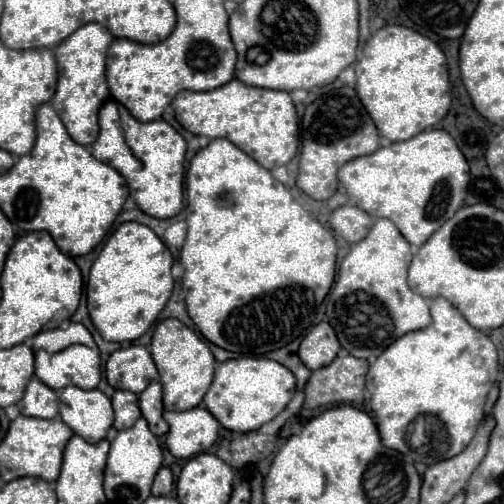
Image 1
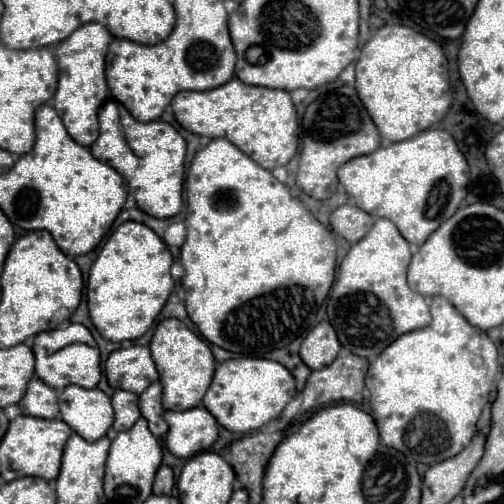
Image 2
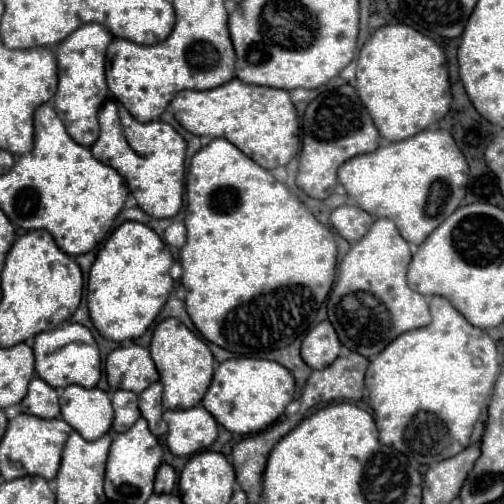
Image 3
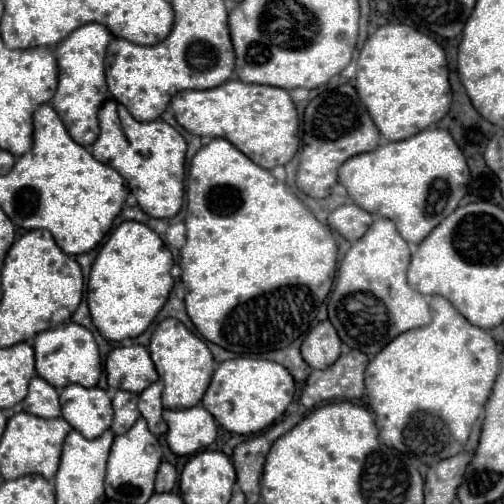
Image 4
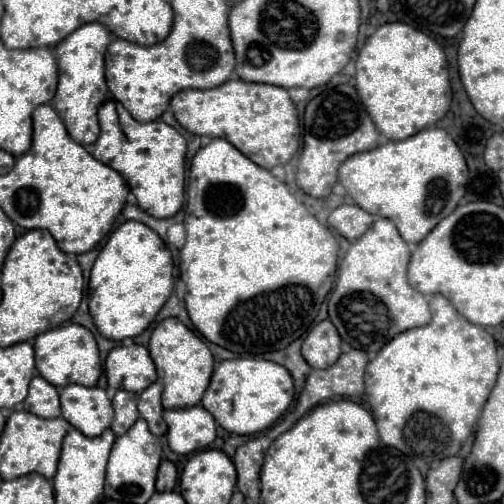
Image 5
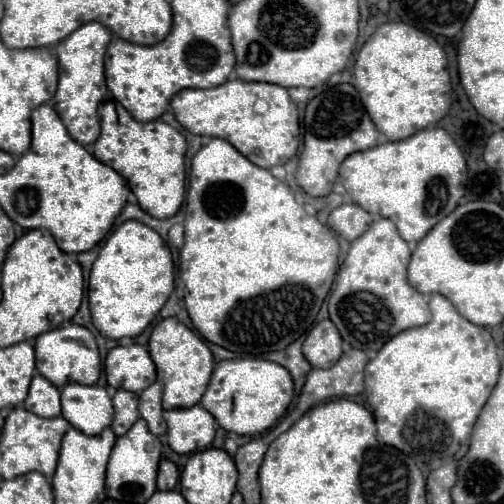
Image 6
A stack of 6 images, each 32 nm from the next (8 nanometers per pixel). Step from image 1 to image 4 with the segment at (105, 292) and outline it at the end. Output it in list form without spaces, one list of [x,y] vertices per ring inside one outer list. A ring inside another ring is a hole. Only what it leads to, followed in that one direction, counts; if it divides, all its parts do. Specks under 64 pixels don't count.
[[[122,222],[106,240],[106,244],[102,246],[100,254],[96,256],[96,262],[92,266],[90,272],[90,282],[88,282],[88,308],[90,308],[90,316],[94,326],[98,328],[98,332],[106,338],[106,340],[114,340],[120,342],[124,338],[136,338],[140,336],[156,318],[156,314],[160,312],[160,308],[164,306],[164,302],[168,300],[174,280],[170,276],[170,268],[172,268],[172,254],[166,248],[166,244],[162,242],[162,238],[148,228],[142,222]]]

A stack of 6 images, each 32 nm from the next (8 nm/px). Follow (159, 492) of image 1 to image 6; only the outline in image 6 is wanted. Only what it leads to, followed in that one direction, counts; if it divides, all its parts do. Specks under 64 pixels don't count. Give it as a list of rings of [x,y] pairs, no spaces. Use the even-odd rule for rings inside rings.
[[[162,460],[158,470],[158,490],[172,490],[178,482],[178,468],[172,460]]]

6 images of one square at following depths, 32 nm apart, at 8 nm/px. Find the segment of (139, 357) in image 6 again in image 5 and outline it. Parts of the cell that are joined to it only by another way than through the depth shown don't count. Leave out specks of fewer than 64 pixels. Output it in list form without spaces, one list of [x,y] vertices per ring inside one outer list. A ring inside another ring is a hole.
[[[116,346],[106,358],[106,378],[108,386],[116,390],[142,392],[156,382],[156,366],[144,346]]]

